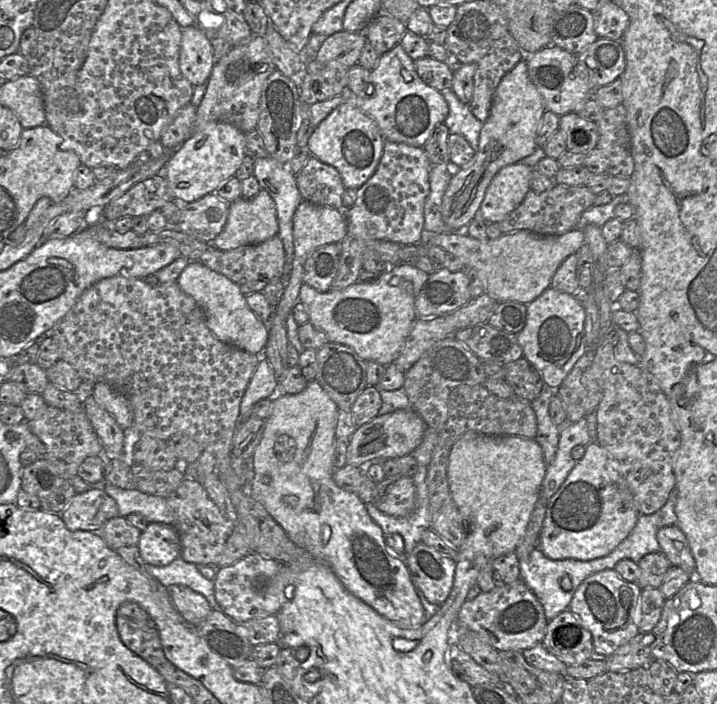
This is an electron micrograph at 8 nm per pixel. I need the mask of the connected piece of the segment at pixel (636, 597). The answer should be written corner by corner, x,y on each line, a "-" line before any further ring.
605,569
588,576
578,587
569,610
592,635
594,651
609,656
639,633
637,612
642,588
622,579
615,569

